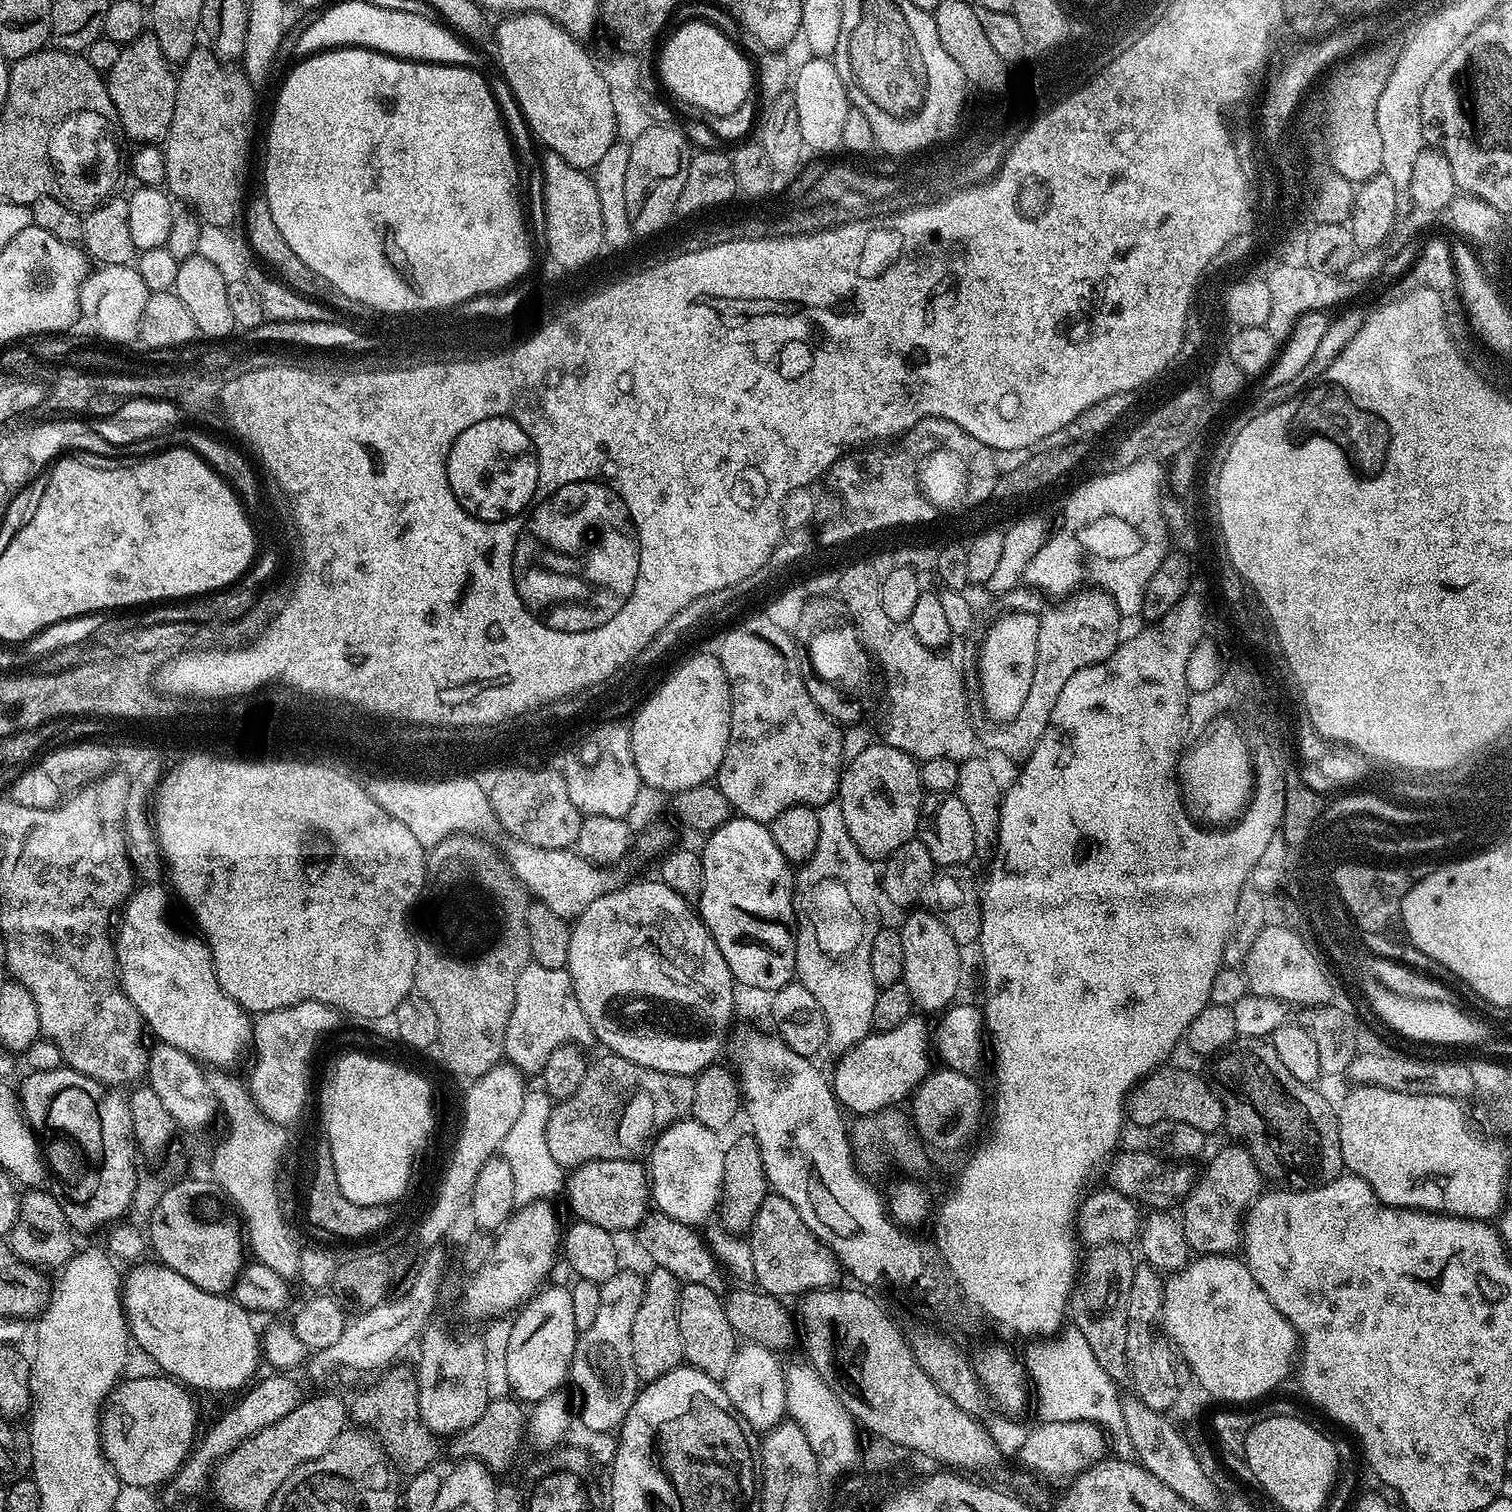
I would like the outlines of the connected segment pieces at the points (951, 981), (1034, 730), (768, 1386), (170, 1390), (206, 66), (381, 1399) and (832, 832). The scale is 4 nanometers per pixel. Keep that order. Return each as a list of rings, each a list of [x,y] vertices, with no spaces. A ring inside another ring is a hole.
[[[920,910],[909,911],[912,913],[905,918],[904,925],[899,925],[898,928],[902,938],[902,958],[904,959],[904,979],[902,983],[910,990],[913,1005],[921,1013],[936,1012],[935,1014],[940,1014],[957,999],[956,991],[960,988],[960,952],[962,952],[962,948],[952,937],[950,930],[946,930],[943,922],[936,917],[935,912],[931,910],[916,911]]]
[[[1088,586],[1054,604],[1056,605],[1053,608],[1046,609],[1044,613],[1040,612],[1038,616],[1040,625],[1037,662],[1029,694],[1026,695],[1018,714],[1008,722],[1009,732],[993,731],[986,740],[998,755],[1005,756],[1008,760],[1023,762],[1028,759],[1050,722],[1050,710],[1054,710],[1054,702],[1058,702],[1058,694],[1062,694],[1065,681],[1078,670],[1110,658],[1110,654],[1122,639],[1122,617],[1110,593],[1095,586]]]
[[[745,1343],[737,1347],[734,1362],[730,1362],[730,1370],[726,1370],[722,1381],[730,1402],[734,1402],[734,1410],[738,1410],[748,1425],[760,1434],[775,1428],[786,1416],[785,1369],[780,1368],[776,1360],[779,1360],[777,1353],[770,1349],[763,1348],[760,1344]]]
[[[155,1375],[121,1379],[103,1401],[98,1416],[100,1447],[121,1485],[156,1490],[159,1484],[169,1483],[198,1436],[189,1389],[175,1378]]]
[[[197,46],[196,56],[190,54],[190,58],[184,60],[176,77],[174,118],[170,122],[168,137],[162,142],[167,191],[177,201],[193,204],[188,206],[195,210],[203,223],[222,228],[238,220],[246,200],[244,183],[248,180],[248,155],[252,152],[252,127],[256,124],[257,89],[243,71],[235,72],[232,68],[235,67],[218,59],[211,47]]]
[[[389,1367],[383,1373],[383,1376],[385,1375],[384,1378],[378,1381],[373,1388],[368,1388],[365,1392],[358,1393],[353,1398],[352,1404],[350,1400],[350,1420],[351,1423],[352,1420],[356,1423],[353,1425],[375,1434],[378,1437],[379,1447],[383,1448],[393,1465],[401,1473],[408,1472],[407,1475],[413,1477],[417,1476],[419,1472],[429,1471],[435,1465],[432,1463],[436,1460],[436,1444],[438,1444],[438,1440],[437,1437],[433,1436],[432,1431],[424,1425],[420,1417],[420,1411],[418,1410],[418,1386],[416,1385],[413,1369],[411,1367],[409,1369],[396,1367]]]
[[[838,810],[818,811],[818,846],[811,858],[799,865],[794,876],[794,887],[792,889],[792,908],[796,911],[796,971],[794,976],[798,983],[806,986],[806,990],[810,990],[810,994],[814,994],[814,998],[818,998],[818,1006],[822,1006],[822,1014],[828,1027],[827,1047],[829,1049],[831,1047],[837,1048],[837,1053],[840,1054],[847,1052],[849,1048],[852,1048],[862,1038],[866,1038],[869,1032],[873,1031],[872,1015],[874,1014],[874,1002],[876,1001],[878,986],[874,982],[874,974],[870,974],[870,946],[874,942],[874,934],[882,926],[880,908],[876,905],[876,896],[878,900],[877,865],[873,861],[867,860],[858,850],[858,846],[854,846],[854,838],[850,838],[850,834],[846,830],[846,821],[842,819],[842,814]]]

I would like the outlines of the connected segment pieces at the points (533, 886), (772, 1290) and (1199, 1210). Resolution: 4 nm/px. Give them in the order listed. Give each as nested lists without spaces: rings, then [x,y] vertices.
[[[512,842],[509,845],[506,863],[520,885],[524,887],[529,897],[554,910],[554,914],[559,916],[565,918],[581,916],[586,906],[594,902],[594,898],[602,898],[602,894],[612,892],[618,887],[618,880],[612,870],[592,864],[572,848],[546,850],[519,842]]]
[[[769,1194],[750,1229],[750,1243],[754,1258],[754,1280],[768,1295],[777,1298],[803,1297],[820,1288],[837,1283],[842,1265],[820,1239],[802,1222],[798,1210],[786,1198]]]
[[[1233,1145],[1222,1149],[1213,1158],[1200,1182],[1193,1191],[1192,1189],[1189,1191],[1182,1204],[1184,1212],[1181,1211],[1180,1217],[1184,1225],[1188,1245],[1193,1251],[1200,1254],[1226,1254],[1233,1251],[1232,1248],[1235,1245],[1236,1247],[1239,1245],[1245,1212],[1262,1190],[1262,1187],[1260,1188],[1262,1177],[1253,1162],[1252,1156],[1245,1150],[1243,1145]]]

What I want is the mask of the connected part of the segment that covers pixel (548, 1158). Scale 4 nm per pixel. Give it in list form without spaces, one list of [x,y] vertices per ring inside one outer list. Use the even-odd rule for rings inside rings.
[[[543,1090],[525,1091],[522,1102],[522,1114],[510,1125],[506,1138],[502,1138],[499,1155],[510,1166],[510,1174],[514,1178],[514,1202],[517,1206],[529,1204],[535,1200],[551,1201],[565,1191],[566,1170],[550,1154],[550,1146],[546,1146],[546,1122],[552,1113],[553,1097]]]

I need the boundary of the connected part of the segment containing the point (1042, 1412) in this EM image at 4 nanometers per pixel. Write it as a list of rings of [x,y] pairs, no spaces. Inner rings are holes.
[[[1074,1326],[1061,1327],[1053,1340],[1036,1340],[1022,1355],[1022,1363],[1034,1389],[1034,1408],[1041,1421],[1093,1420],[1101,1426],[1123,1425],[1121,1395],[1116,1394],[1113,1377],[1098,1366],[1094,1350],[1086,1342],[1082,1330]]]

